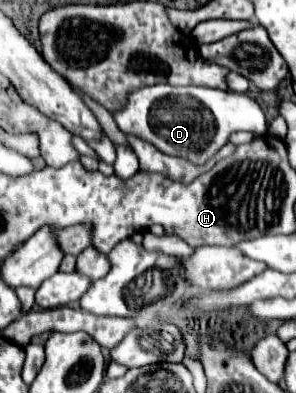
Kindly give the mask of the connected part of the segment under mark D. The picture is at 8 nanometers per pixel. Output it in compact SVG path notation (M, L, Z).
M167 83L141 87L129 95L123 111L113 113L119 129L139 135L167 155L183 155L195 165L207 163L237 131L267 133L261 107L245 93L219 91L211 87L173 87Z

